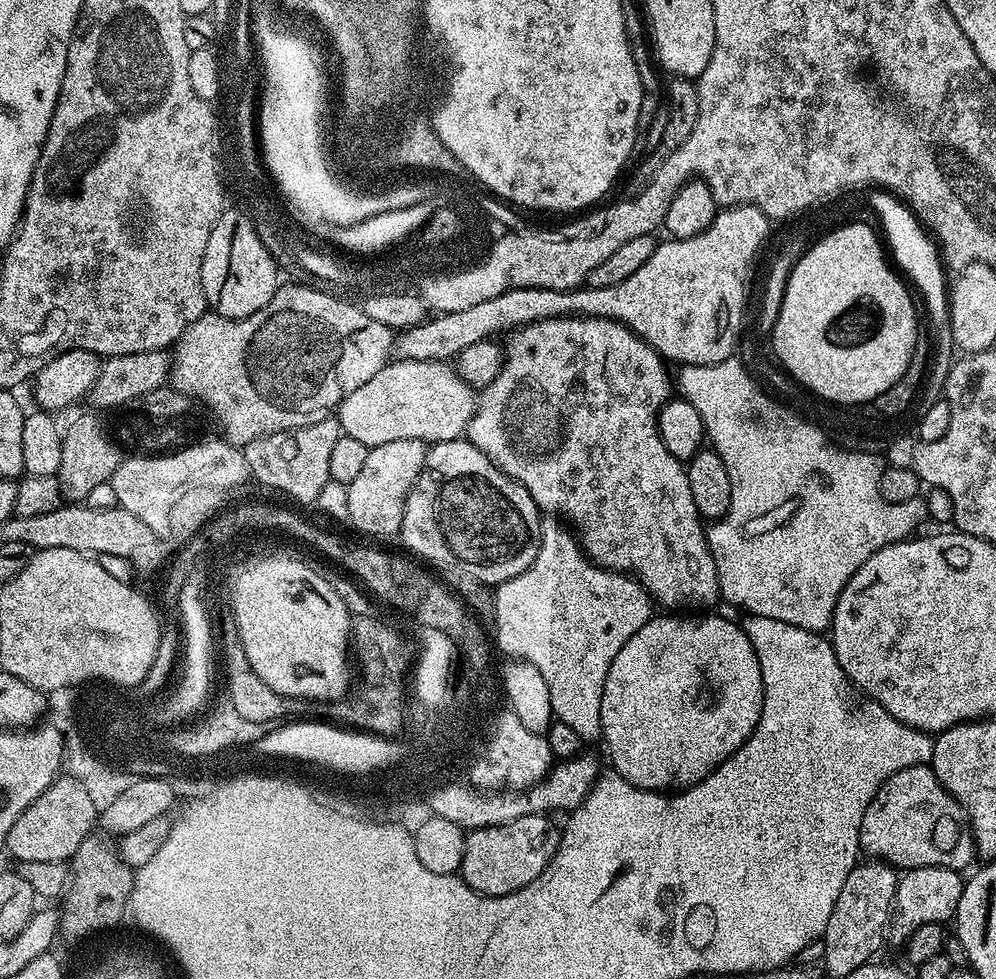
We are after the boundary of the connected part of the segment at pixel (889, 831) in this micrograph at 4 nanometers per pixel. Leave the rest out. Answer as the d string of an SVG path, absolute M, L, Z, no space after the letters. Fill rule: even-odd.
M915 764L885 778L862 814L860 846L869 857L900 870L948 867L961 871L978 856L964 807L938 782L928 764Z

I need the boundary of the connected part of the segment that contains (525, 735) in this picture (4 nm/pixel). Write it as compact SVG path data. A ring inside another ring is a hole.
M504 710L492 728L492 737L489 738L484 753L472 764L470 780L475 787L489 792L501 790L523 792L545 779L553 763L554 757L548 745L547 735L526 730L518 714Z

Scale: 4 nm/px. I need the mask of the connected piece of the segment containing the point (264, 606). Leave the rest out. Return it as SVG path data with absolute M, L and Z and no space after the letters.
M269 555L267 558L257 559L249 563L248 568L232 584L232 616L236 619L236 632L240 635L239 647L250 658L252 667L251 675L262 678L270 690L278 694L292 696L299 702L340 702L345 699L348 692L348 664L350 668L350 637L352 635L352 616L344 600L333 588L331 579L319 576L308 564L303 564L300 560L291 560L288 556Z

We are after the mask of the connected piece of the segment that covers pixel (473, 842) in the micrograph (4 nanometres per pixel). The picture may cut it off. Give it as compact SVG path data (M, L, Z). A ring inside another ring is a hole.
M537 814L514 818L514 822L502 826L471 829L466 835L466 854L459 875L483 896L505 896L522 890L546 870L560 845L561 829L548 820L547 815Z

